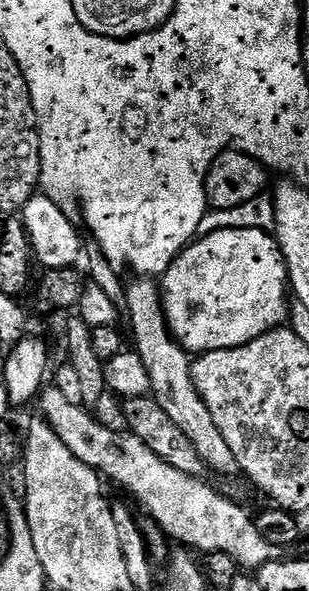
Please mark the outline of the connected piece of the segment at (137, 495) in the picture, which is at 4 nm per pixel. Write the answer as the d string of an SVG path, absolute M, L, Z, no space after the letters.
M56 387L42 388L40 405L45 412L42 413L44 420L48 421L59 439L67 443L75 459L96 469L102 478L110 477L115 484L122 485L169 539L201 555L231 555L231 559L235 559L245 571L260 570L261 566L278 556L278 549L259 535L256 520L251 513L249 517L243 506L236 505L231 498L204 485L201 477L189 477L183 471L175 471L175 467L163 463L159 455L151 452L132 433L107 431L107 427L103 427L103 423L99 423L90 410L72 405L63 396L63 391Z

